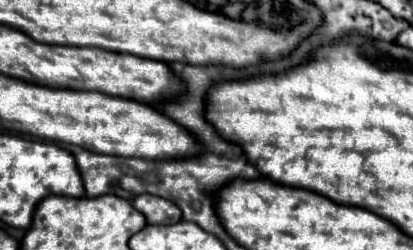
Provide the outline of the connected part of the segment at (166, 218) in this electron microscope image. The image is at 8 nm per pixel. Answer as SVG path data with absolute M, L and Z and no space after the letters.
M150 193L138 195L132 203L152 225L168 225L168 223L178 223L182 219L182 211L174 203L158 195Z

